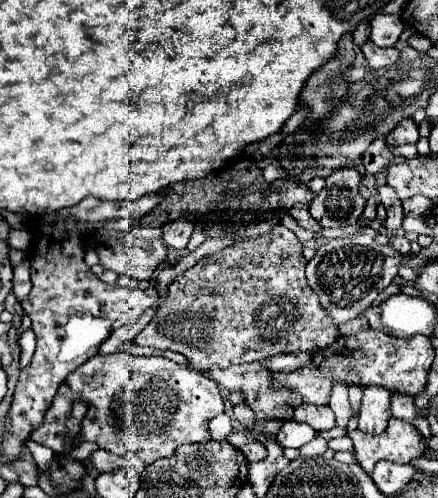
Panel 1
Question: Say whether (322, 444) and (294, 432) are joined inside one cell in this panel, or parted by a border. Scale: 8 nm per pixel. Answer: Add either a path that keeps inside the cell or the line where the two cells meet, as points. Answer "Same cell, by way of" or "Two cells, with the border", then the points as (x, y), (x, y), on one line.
Two cells, with the border (300, 450), (300, 447), (302, 447), (302, 445), (305, 445), (306, 443), (312, 441), (312, 439), (314, 439), (314, 437), (318, 434)

